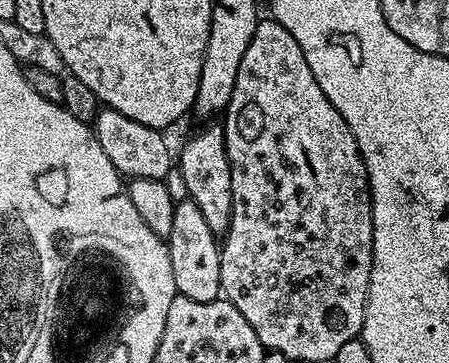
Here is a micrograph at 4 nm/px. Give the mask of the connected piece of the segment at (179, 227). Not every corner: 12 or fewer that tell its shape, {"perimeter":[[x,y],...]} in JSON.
{"perimeter":[[191,198],[166,238],[174,286],[221,299],[220,244]]}

